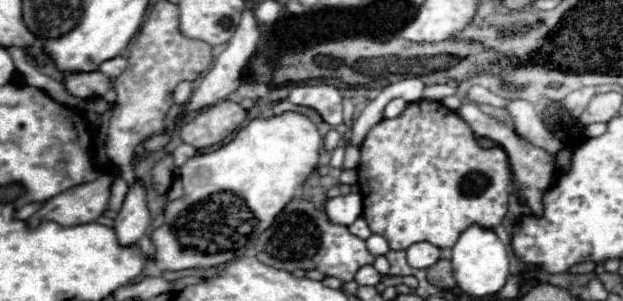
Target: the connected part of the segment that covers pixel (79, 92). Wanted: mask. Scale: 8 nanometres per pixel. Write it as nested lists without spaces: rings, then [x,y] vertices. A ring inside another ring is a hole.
[[[101,71],[67,73],[65,75],[65,89],[79,99],[103,97],[111,89],[111,79],[107,75],[103,75]]]

